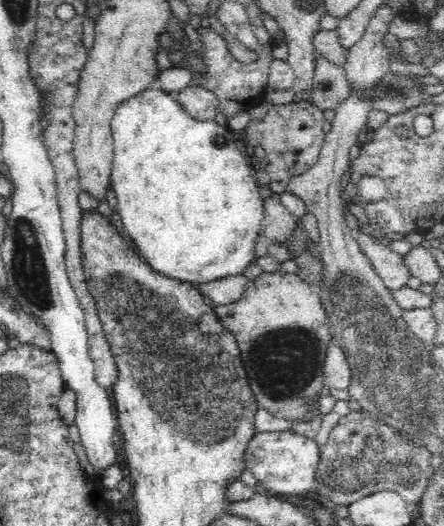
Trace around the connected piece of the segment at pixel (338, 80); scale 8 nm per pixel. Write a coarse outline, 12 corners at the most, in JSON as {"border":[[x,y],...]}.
{"border":[[319,54],[310,101],[324,112],[351,94],[343,66]]}

